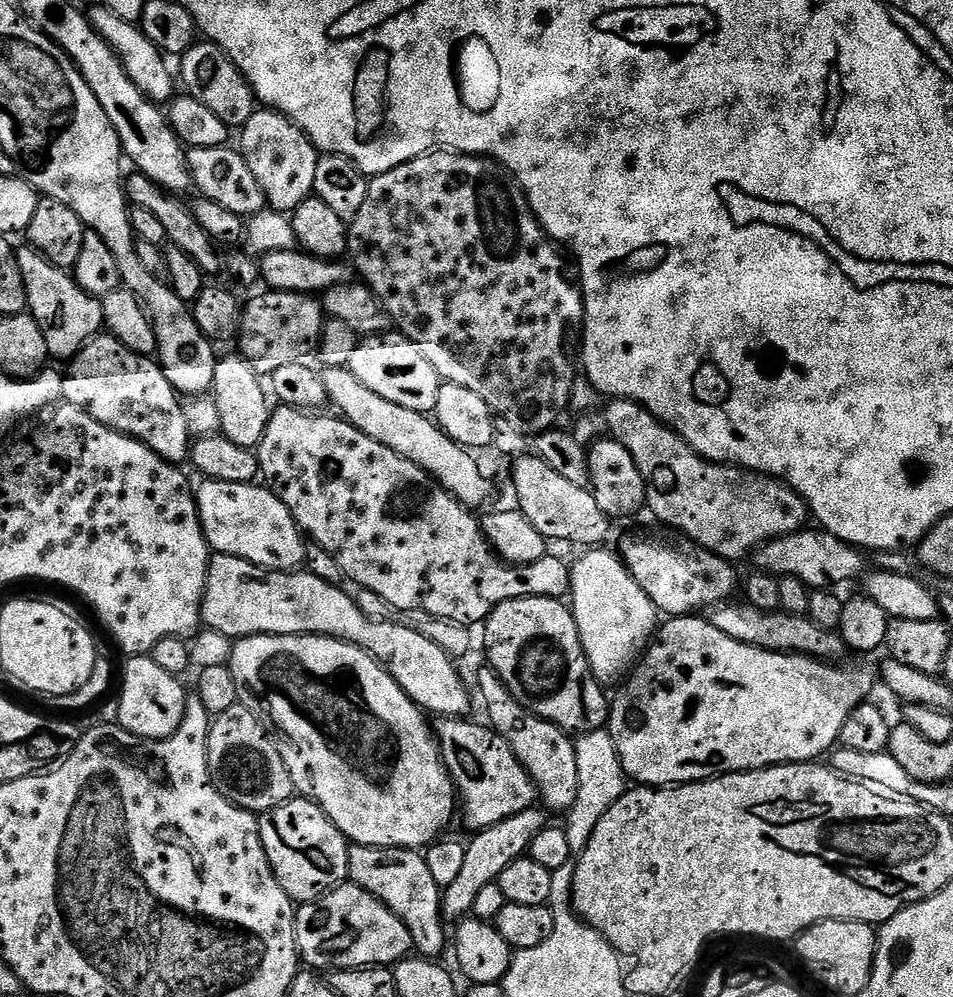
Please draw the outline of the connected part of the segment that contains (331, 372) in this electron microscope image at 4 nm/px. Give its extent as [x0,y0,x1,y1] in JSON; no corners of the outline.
[322,368,492,510]

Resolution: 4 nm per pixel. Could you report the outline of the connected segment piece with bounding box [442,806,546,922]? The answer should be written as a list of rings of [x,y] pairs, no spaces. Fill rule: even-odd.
[[[533,806],[522,810],[522,814],[514,814],[494,826],[475,833],[466,844],[466,862],[462,865],[462,870],[458,873],[458,878],[450,882],[450,886],[443,889],[442,907],[444,909],[444,919],[448,922],[459,922],[469,915],[478,898],[478,894],[487,884],[495,884],[500,879],[502,870],[510,866],[510,862],[519,860],[525,855],[534,838],[546,826],[546,812],[543,807]]]

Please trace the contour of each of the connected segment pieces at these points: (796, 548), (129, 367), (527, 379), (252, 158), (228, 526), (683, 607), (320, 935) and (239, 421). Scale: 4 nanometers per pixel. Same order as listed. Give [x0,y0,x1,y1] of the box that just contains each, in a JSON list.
[[755,530,866,590],[64,334,194,465],[346,150,584,438],[238,110,320,214],[194,479,305,572],[622,536,738,618],[296,882,413,974],[210,354,274,449]]

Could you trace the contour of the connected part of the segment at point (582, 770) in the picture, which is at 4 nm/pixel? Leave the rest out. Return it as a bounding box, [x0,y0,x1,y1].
[563,728,628,856]

